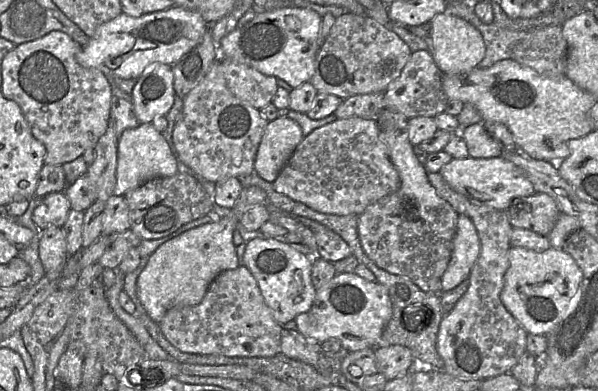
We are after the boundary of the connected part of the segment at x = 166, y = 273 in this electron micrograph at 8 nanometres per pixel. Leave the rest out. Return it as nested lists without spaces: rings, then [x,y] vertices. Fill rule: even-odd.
[[[257,186],[243,187],[228,216],[182,233],[149,257],[138,277],[137,294],[152,321],[158,324],[173,307],[197,305],[220,273],[239,266],[233,233],[242,214],[255,205],[267,205],[265,192]]]

